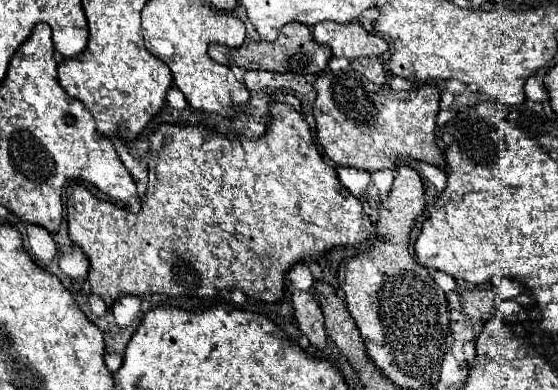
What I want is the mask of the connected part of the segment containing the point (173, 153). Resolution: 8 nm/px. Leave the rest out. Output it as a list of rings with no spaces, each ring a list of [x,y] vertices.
[[[271,103],[269,105],[269,123],[265,133],[259,139],[249,139],[247,135],[237,135],[229,139],[227,135],[209,131],[203,125],[181,125],[181,123],[161,123],[149,133],[149,183],[147,183],[147,193],[141,201],[141,209],[137,213],[129,211],[127,207],[117,207],[115,203],[109,203],[105,199],[95,197],[85,185],[81,183],[71,183],[67,187],[67,221],[69,221],[69,237],[75,245],[83,249],[83,253],[89,259],[89,275],[87,281],[91,283],[91,293],[99,295],[107,307],[115,303],[121,295],[137,295],[143,297],[145,293],[161,293],[161,295],[187,295],[187,297],[197,297],[197,299],[211,299],[217,295],[219,289],[241,289],[245,295],[261,299],[261,301],[277,301],[283,297],[283,283],[285,283],[285,273],[293,263],[303,261],[305,257],[317,257],[323,255],[329,247],[357,247],[359,243],[369,239],[371,229],[371,219],[363,211],[361,201],[351,195],[337,179],[335,167],[325,163],[323,157],[319,155],[313,137],[309,133],[309,127],[305,119],[291,109],[289,105],[283,103]]]

